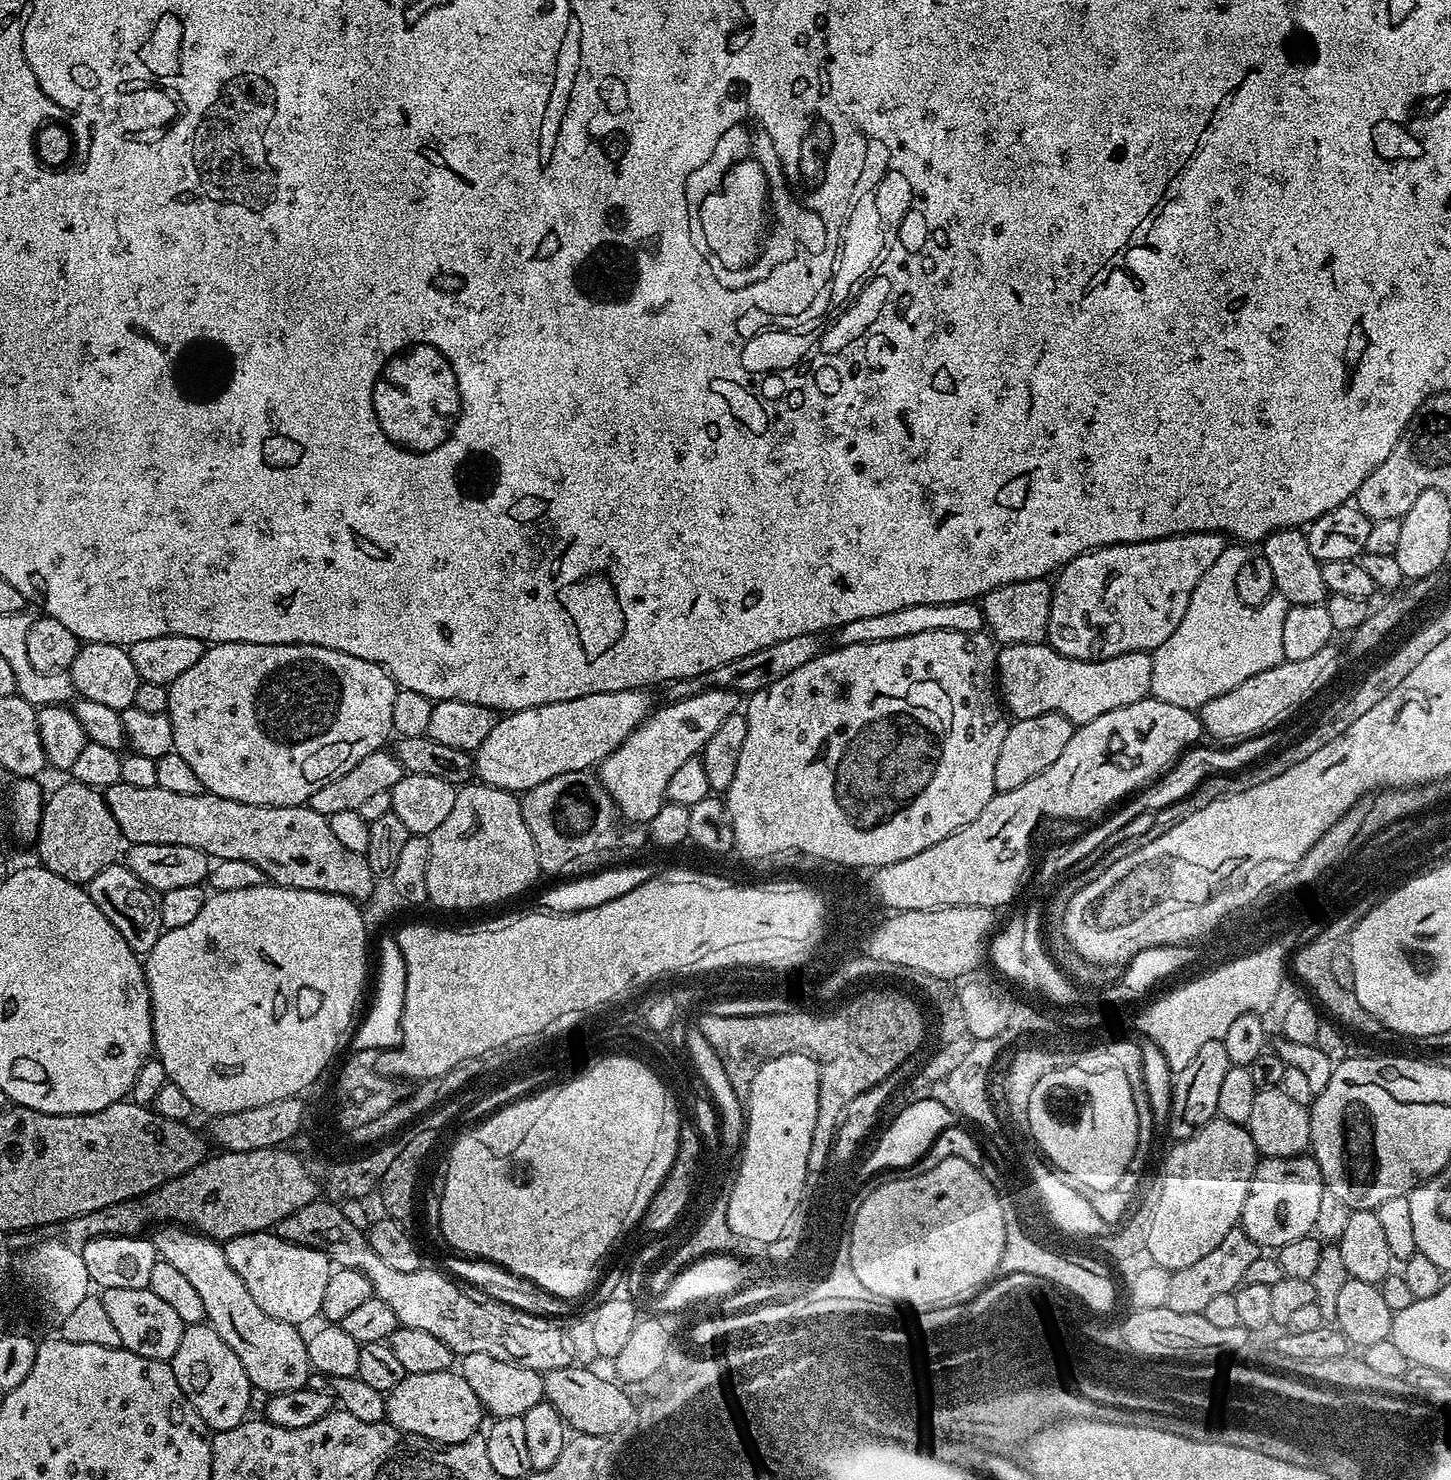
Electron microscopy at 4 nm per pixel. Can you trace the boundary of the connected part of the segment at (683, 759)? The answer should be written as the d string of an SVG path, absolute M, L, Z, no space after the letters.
M708 688L690 698L665 703L665 708L657 707L609 756L600 761L600 784L612 795L617 808L629 821L634 820L635 825L644 826L654 818L654 814L658 814L666 802L671 775L703 751L714 730L718 730L722 721L737 711L736 700L737 693L727 688Z

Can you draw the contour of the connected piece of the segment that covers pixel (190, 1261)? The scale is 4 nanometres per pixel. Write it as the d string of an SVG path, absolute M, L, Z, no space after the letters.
M160 1226L151 1233L150 1239L155 1246L159 1259L170 1262L170 1266L175 1266L179 1272L194 1286L198 1293L198 1298L202 1298L204 1307L204 1318L207 1323L238 1354L238 1362L242 1362L242 1370L250 1378L253 1389L264 1391L264 1394L275 1394L286 1390L298 1390L308 1383L310 1365L308 1362L308 1342L303 1332L295 1324L287 1324L278 1318L270 1318L254 1298L250 1298L250 1290L246 1290L246 1282L234 1274L230 1262L226 1262L224 1244L217 1242L210 1236L202 1236L199 1232L192 1231L187 1226Z

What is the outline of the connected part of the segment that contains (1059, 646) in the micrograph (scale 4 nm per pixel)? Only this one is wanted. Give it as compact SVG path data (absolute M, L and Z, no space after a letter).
M1182 532L1178 536L1167 536L1146 542L1107 544L1105 548L1094 548L1091 552L1084 552L1081 556L1076 556L1055 573L1052 584L1052 601L1048 607L1046 643L1058 654L1069 656L1075 660L1105 660L1127 652L1151 653L1158 646L1162 646L1162 642L1166 642L1166 638L1170 638L1170 634L1174 634L1174 630L1178 630L1178 622L1182 622L1182 614L1186 614L1186 606L1190 606L1194 586L1198 586L1202 574L1206 574L1206 570L1210 570L1210 566L1214 566L1218 554L1222 554L1225 546L1225 537L1219 532Z

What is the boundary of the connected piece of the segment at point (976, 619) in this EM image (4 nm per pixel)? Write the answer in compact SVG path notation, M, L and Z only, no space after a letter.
M971 600L962 602L942 602L941 604L923 604L922 606L902 606L902 610L890 610L886 614L874 614L871 618L854 618L854 622L846 622L841 628L835 629L835 643L841 648L855 644L869 644L870 642L890 642L890 638L908 638L910 634L922 634L930 630L954 630L955 632L985 631L984 615L979 603Z

